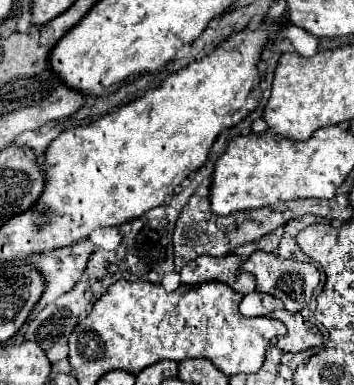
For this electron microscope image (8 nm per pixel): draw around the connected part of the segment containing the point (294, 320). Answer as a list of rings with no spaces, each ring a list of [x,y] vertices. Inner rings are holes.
[[[278,309],[270,313],[272,319],[278,319],[286,325],[288,333],[284,337],[276,337],[272,345],[276,345],[284,353],[300,353],[306,349],[312,349],[322,343],[322,335],[316,325],[310,321],[304,321],[300,313],[290,313],[286,309]]]

